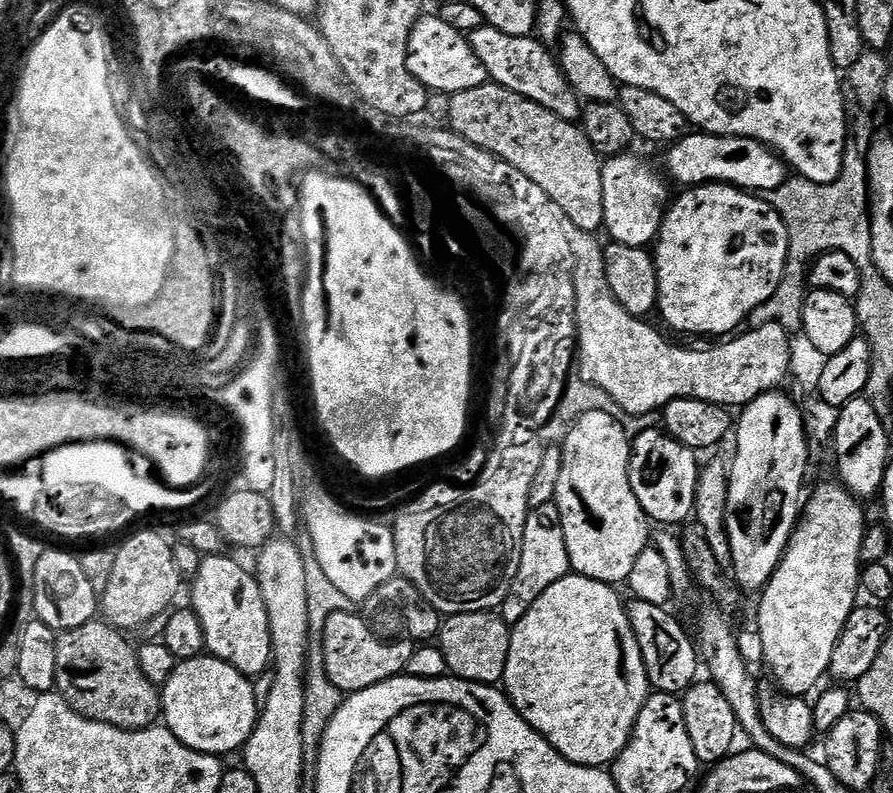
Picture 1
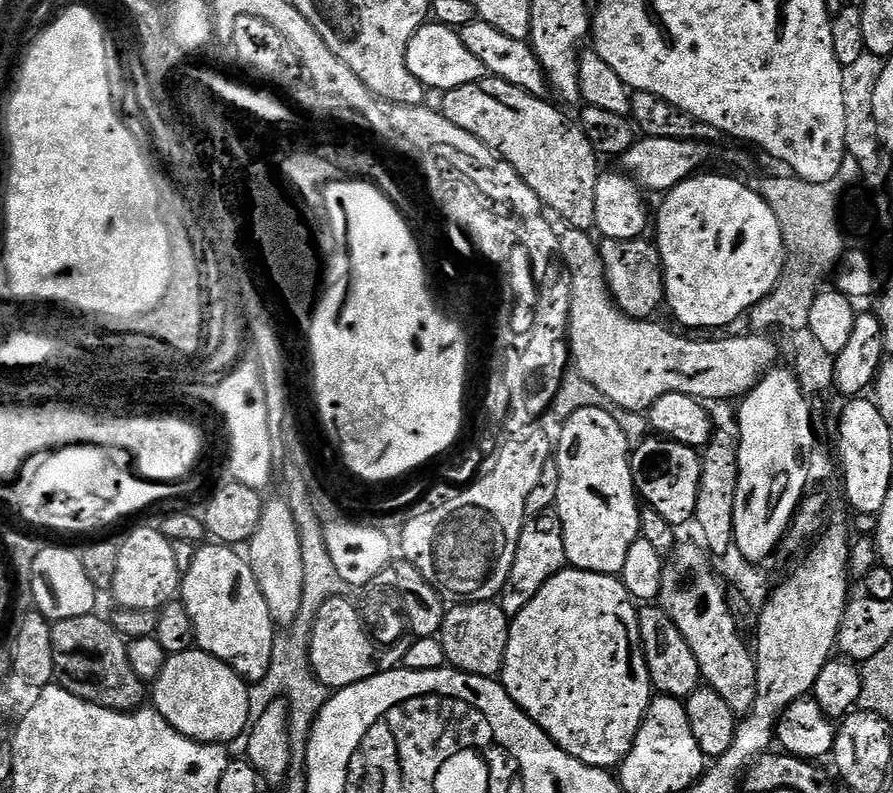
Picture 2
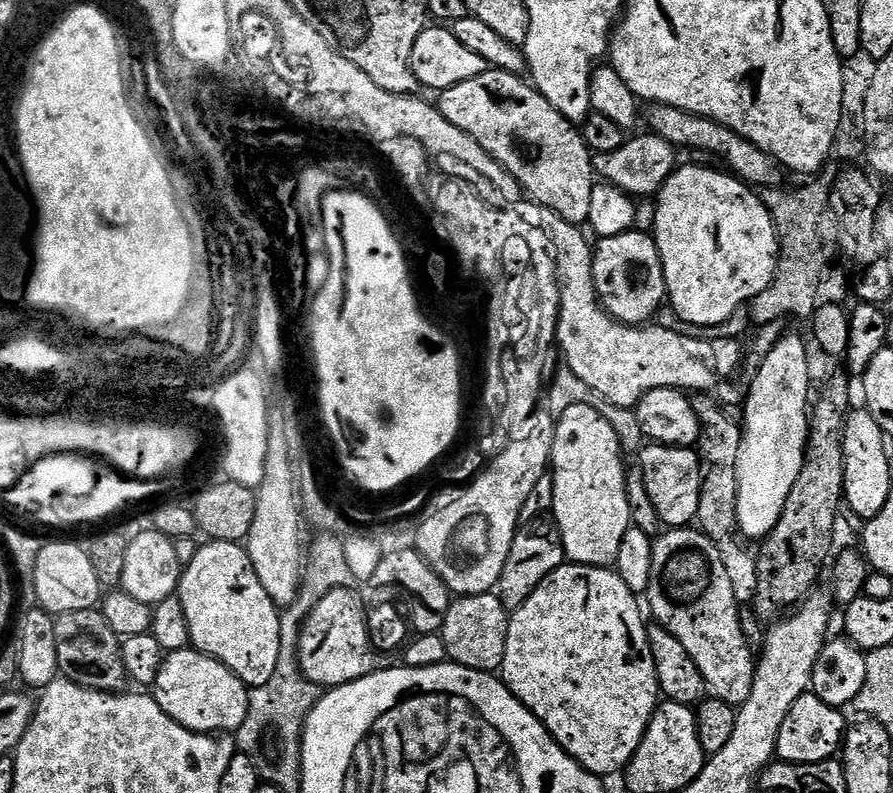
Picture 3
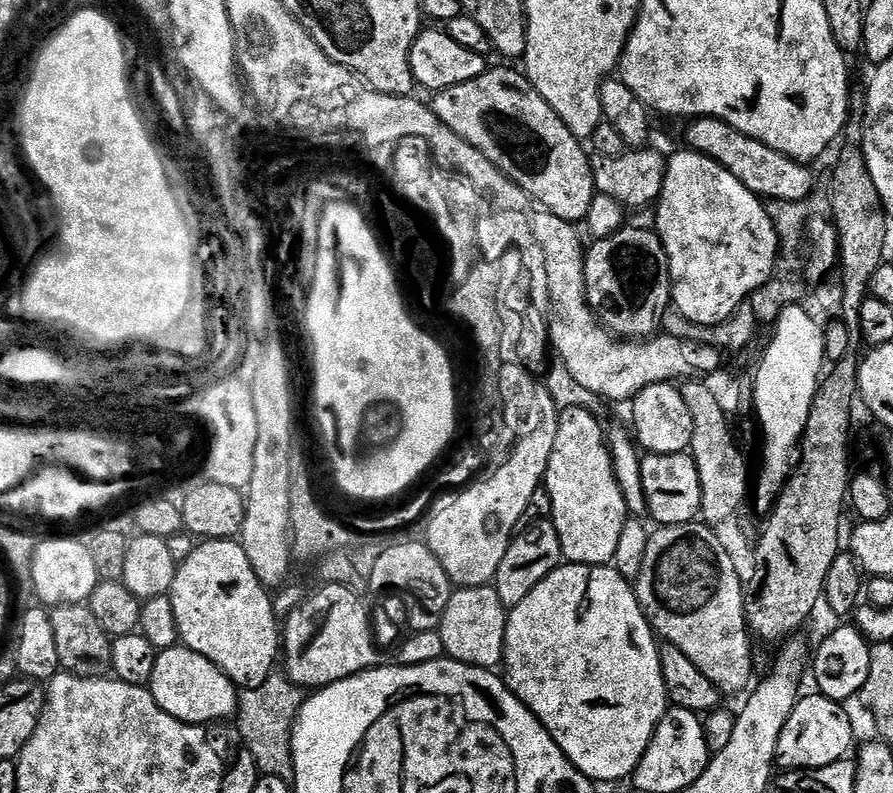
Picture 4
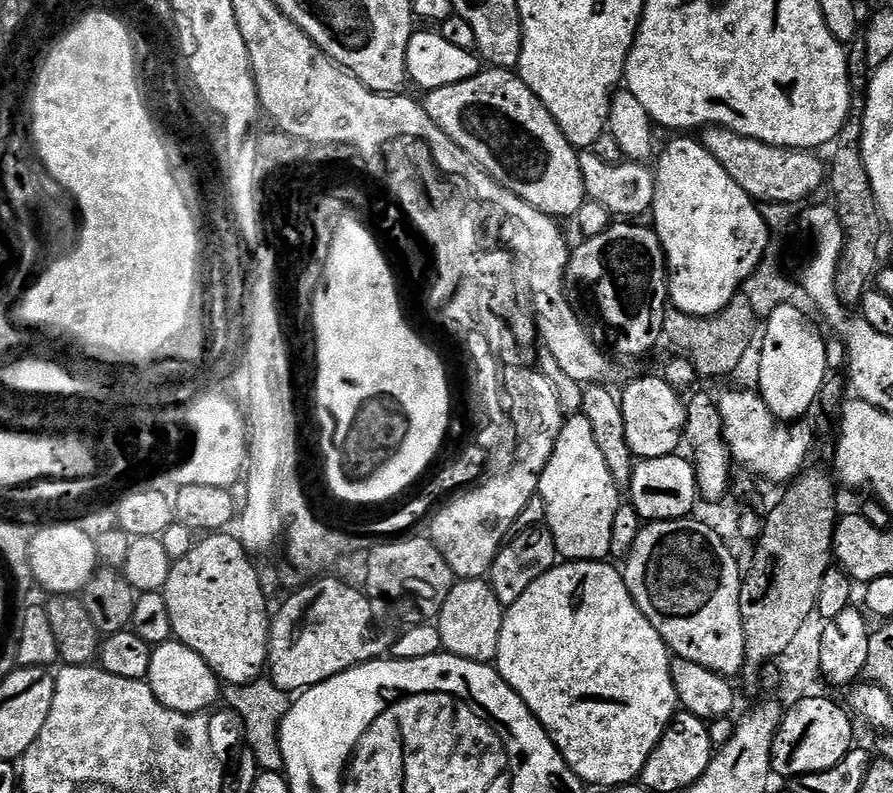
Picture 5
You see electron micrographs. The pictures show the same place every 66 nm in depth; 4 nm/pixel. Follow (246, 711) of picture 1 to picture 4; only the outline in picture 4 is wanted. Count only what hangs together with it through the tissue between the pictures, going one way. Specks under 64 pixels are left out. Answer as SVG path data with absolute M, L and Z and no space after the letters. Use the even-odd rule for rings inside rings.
M183 646L161 648L156 653L154 672L150 683L150 691L154 702L166 710L174 718L187 724L212 726L216 720L235 717L238 703L238 689L210 658L202 658L194 650Z

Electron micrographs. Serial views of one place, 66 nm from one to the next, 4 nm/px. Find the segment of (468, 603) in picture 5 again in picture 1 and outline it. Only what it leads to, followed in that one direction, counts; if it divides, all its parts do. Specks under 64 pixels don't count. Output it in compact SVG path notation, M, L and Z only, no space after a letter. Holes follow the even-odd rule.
M471 612L449 616L441 623L438 647L443 651L451 675L459 680L494 686L505 674L511 641L511 627L501 619L499 613Z

